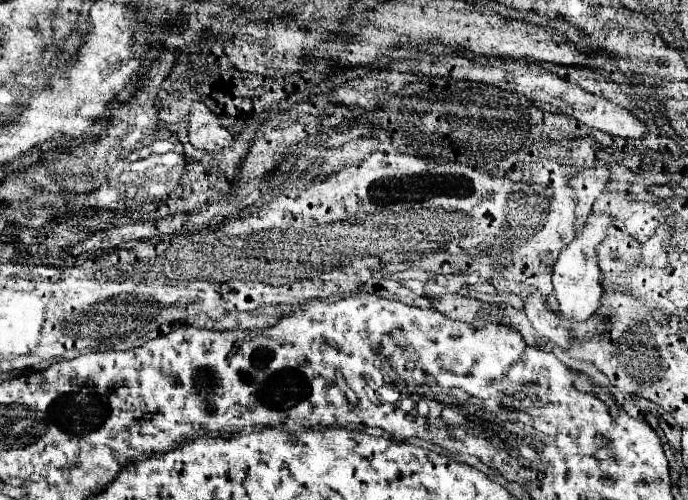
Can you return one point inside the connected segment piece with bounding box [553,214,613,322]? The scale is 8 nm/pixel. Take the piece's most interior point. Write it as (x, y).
(576, 276)

